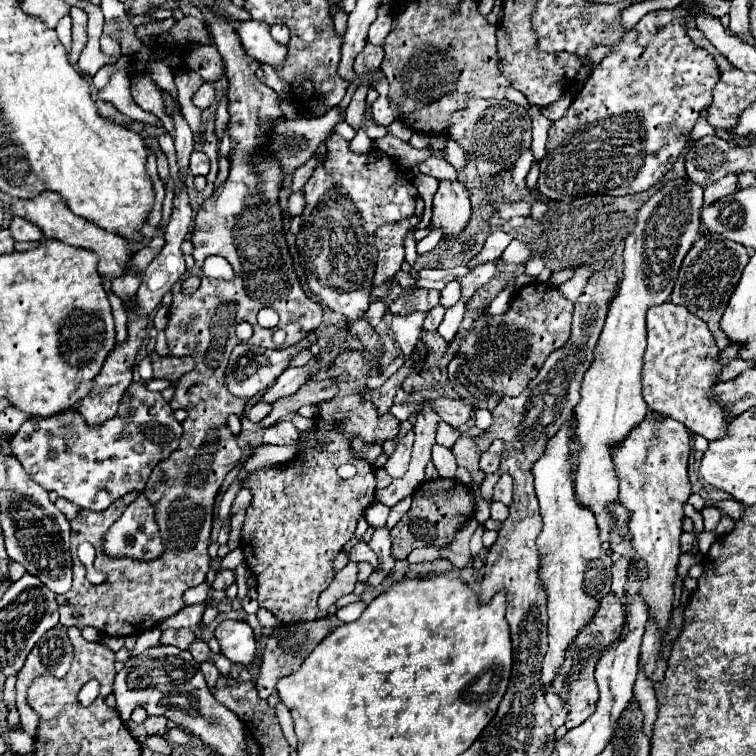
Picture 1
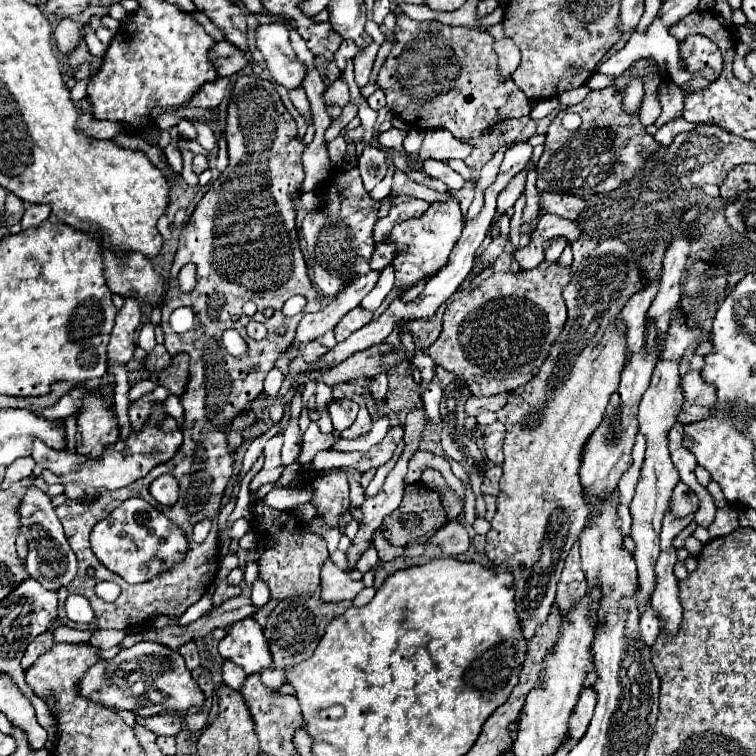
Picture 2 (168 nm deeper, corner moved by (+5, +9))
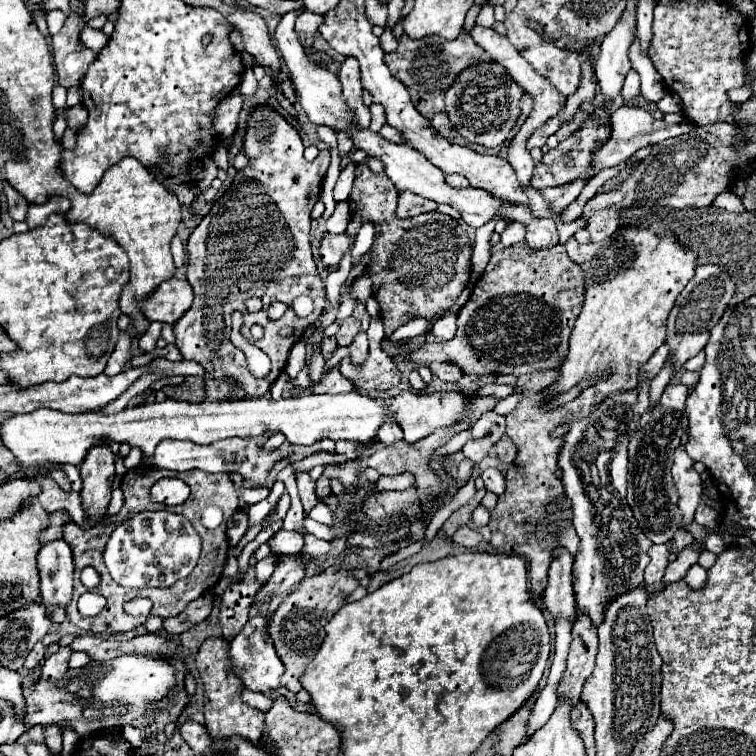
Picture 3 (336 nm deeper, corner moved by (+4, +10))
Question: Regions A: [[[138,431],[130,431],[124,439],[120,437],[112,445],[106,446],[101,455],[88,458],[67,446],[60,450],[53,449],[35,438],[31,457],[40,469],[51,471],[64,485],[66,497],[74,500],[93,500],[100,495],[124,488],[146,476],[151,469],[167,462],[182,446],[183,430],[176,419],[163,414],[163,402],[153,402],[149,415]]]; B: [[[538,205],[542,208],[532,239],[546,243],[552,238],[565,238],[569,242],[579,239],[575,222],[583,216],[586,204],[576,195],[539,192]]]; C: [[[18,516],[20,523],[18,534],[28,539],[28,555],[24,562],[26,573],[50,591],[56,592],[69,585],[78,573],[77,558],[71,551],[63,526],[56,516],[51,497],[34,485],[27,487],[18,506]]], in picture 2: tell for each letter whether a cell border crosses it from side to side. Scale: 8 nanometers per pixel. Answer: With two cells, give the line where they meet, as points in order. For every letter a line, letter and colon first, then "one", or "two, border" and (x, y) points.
A: one
B: two, border (542, 212), (552, 212), (574, 222)
C: one

